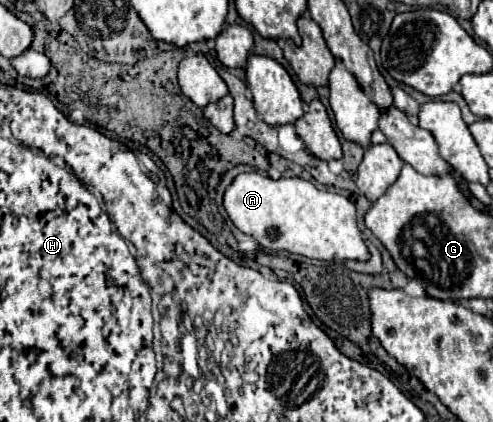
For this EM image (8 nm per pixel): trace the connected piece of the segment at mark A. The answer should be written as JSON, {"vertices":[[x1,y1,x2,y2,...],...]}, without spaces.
{"vertices":[[257,172,239,174,223,196,233,224,269,250,287,250,317,260,369,260,369,248,355,218,355,204,335,192,319,190,303,178,273,180]]}

